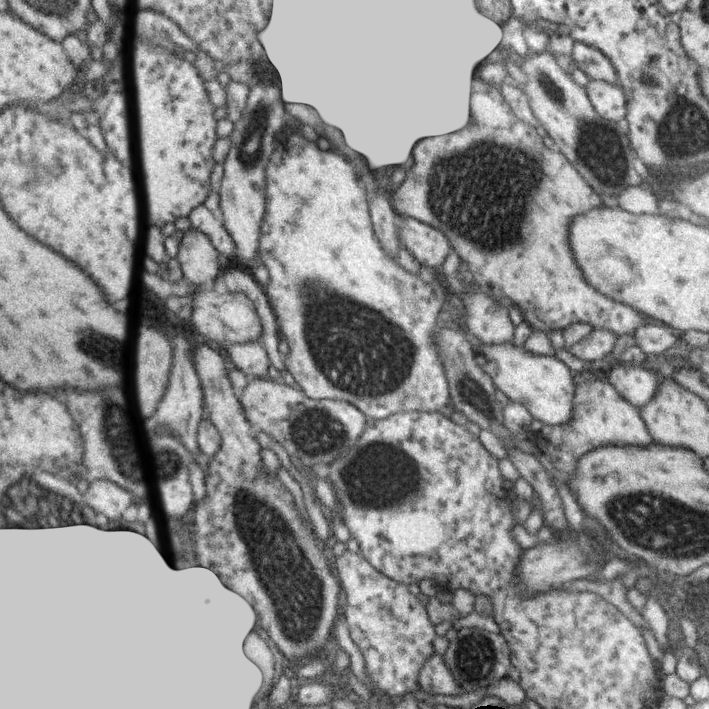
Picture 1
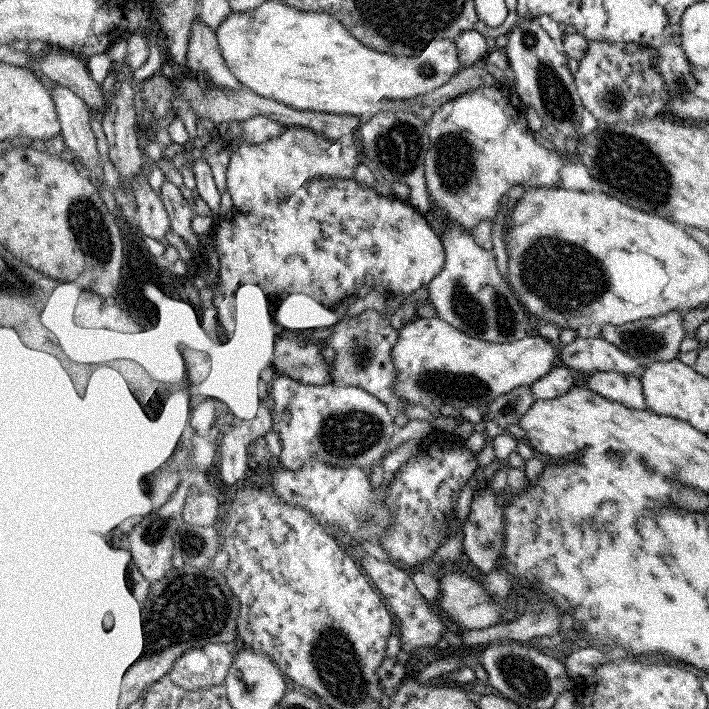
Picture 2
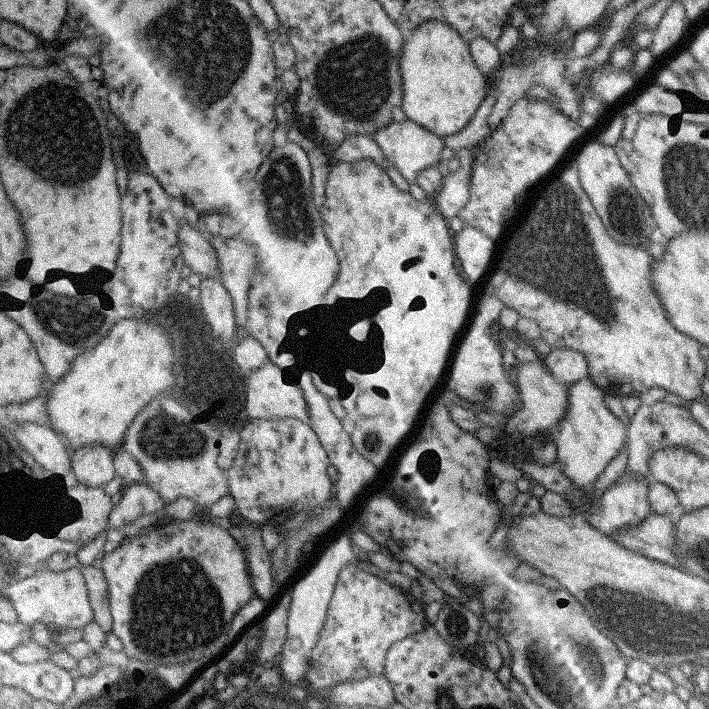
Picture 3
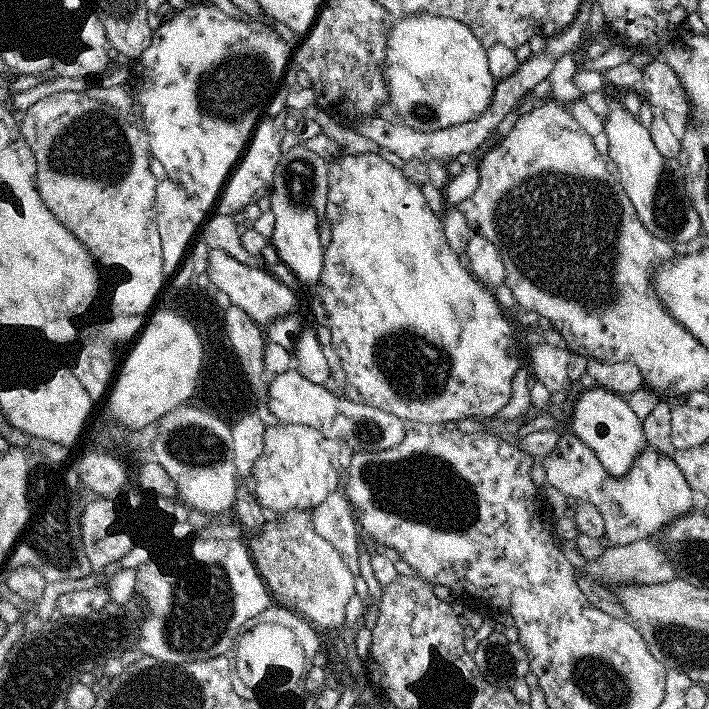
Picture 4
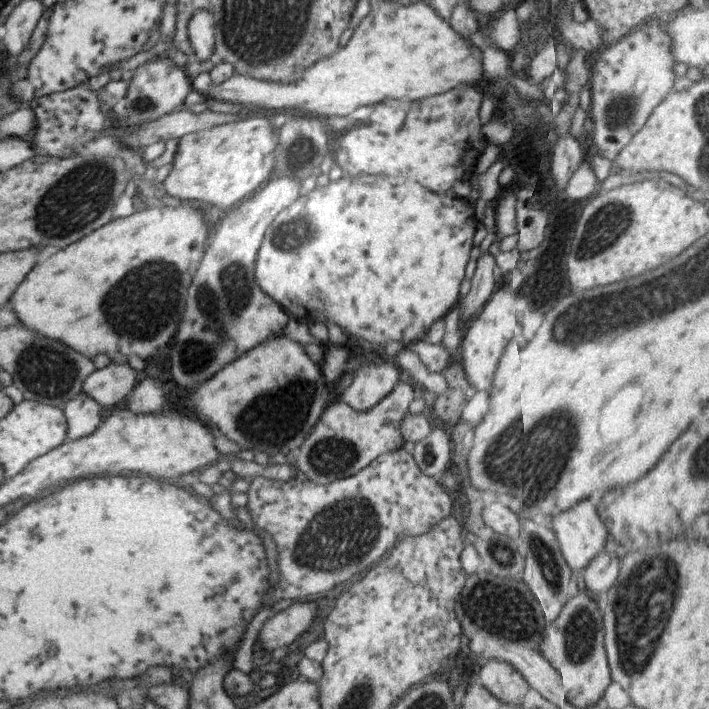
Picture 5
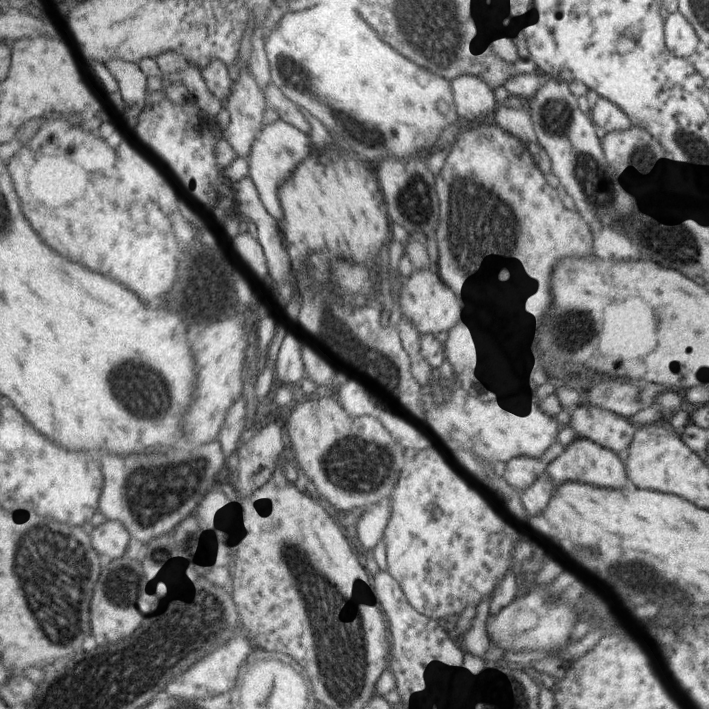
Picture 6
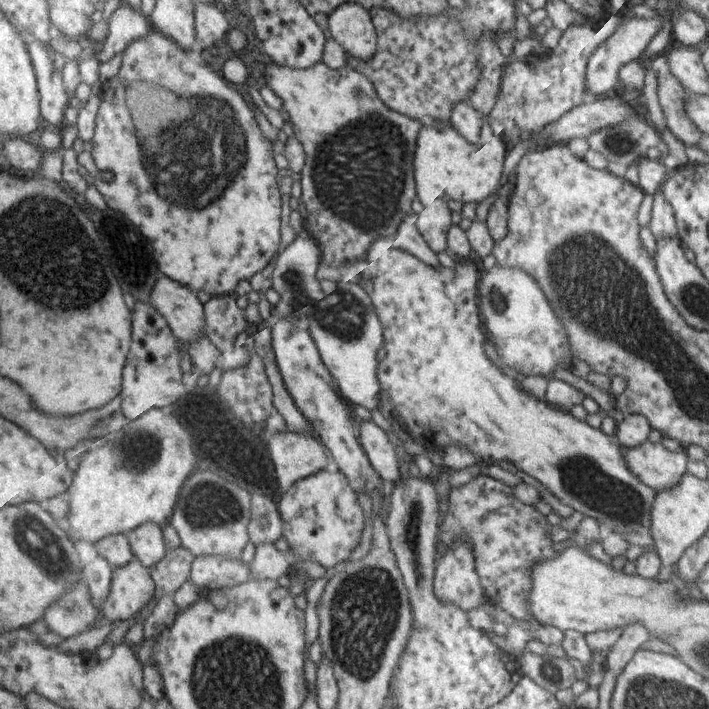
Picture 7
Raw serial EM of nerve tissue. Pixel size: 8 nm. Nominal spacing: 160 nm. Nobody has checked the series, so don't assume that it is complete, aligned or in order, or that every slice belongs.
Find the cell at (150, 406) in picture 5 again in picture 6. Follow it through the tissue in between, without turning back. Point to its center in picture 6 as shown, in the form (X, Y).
(520, 472)

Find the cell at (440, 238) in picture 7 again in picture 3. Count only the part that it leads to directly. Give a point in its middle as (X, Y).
(409, 147)

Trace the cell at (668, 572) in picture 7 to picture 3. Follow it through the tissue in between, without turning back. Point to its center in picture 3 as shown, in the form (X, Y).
(588, 437)

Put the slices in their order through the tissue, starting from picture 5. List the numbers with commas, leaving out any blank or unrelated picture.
5, 2, 6, 1, 4, 3, 7

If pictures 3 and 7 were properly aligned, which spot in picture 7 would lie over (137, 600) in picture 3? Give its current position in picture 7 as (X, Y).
(198, 678)

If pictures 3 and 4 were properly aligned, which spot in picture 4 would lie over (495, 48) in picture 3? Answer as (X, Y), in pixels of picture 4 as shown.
(512, 55)

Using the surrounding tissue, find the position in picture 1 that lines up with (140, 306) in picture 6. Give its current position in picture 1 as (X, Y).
(115, 289)

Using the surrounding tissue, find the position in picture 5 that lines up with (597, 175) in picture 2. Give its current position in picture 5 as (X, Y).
(95, 215)

